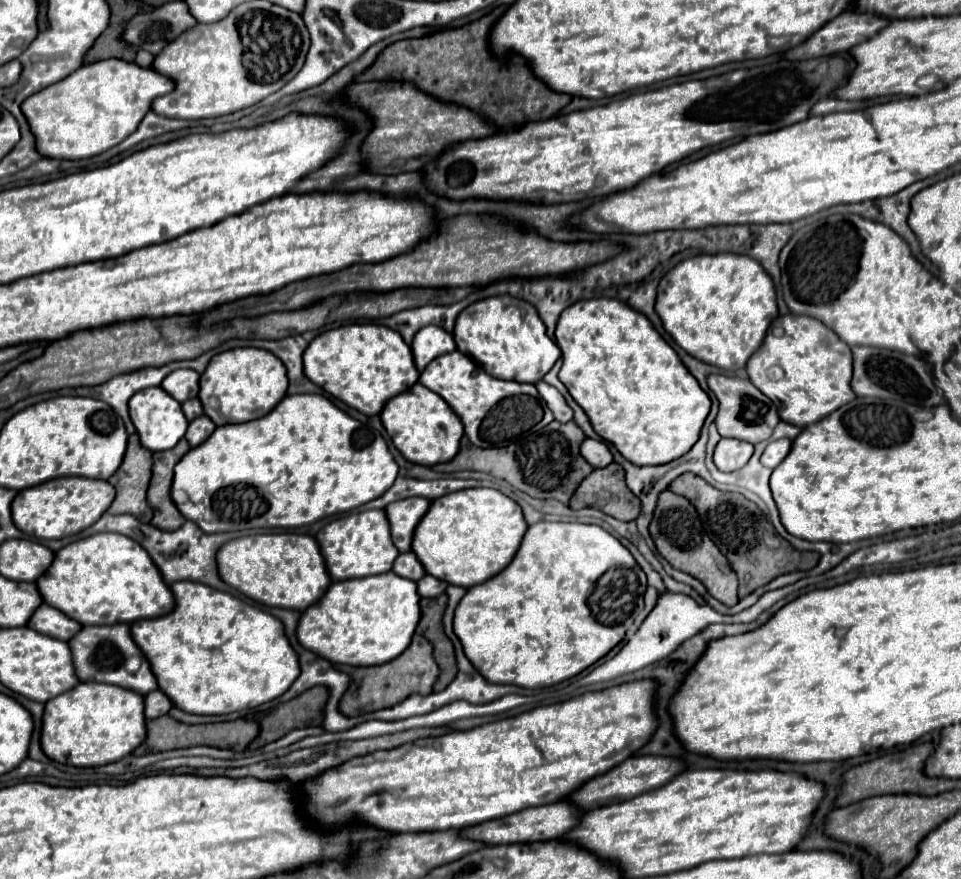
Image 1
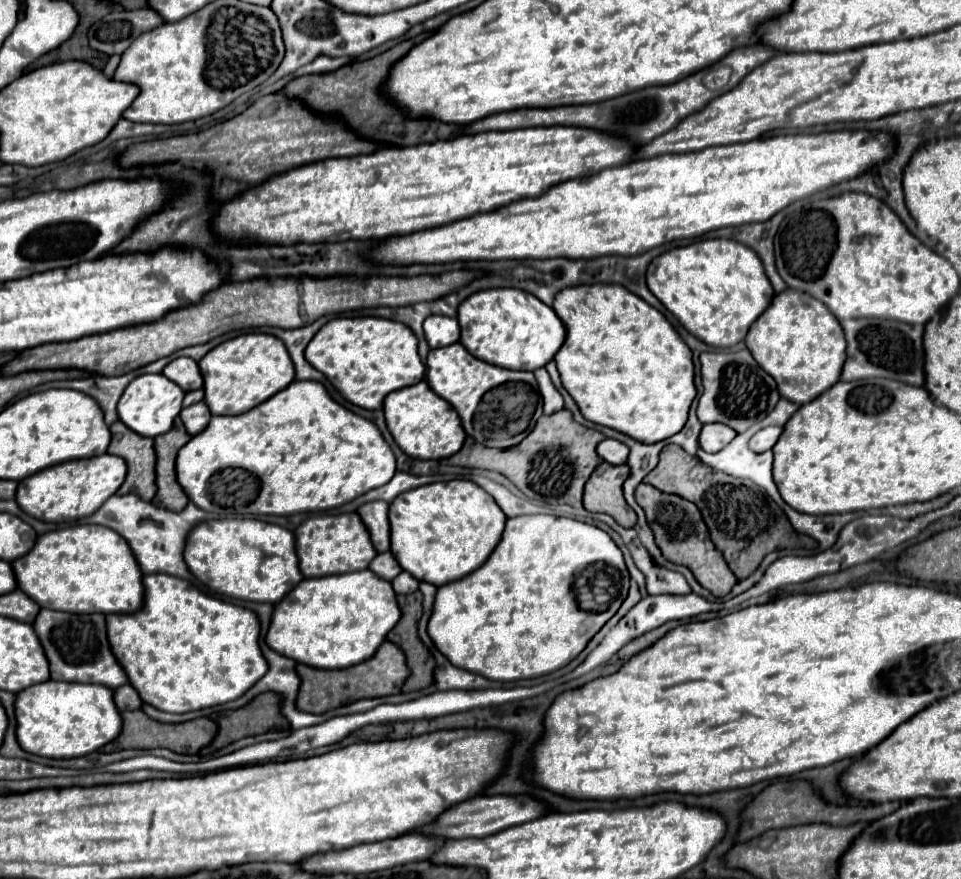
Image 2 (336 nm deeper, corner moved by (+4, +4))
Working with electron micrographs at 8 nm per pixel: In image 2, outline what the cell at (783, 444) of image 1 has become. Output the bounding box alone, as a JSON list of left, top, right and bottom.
[749,426,783,452]

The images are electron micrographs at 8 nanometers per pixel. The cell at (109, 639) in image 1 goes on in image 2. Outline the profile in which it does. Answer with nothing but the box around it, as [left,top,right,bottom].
[33,610,127,690]

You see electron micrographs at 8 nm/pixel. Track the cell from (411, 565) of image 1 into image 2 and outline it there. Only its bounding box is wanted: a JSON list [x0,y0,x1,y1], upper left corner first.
[369,552,401,580]

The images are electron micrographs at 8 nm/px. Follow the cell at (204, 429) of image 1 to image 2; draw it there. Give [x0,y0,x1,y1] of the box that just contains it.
[179,402,211,436]

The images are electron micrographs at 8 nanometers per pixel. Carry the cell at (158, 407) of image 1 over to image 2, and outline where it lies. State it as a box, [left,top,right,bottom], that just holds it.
[117,374,183,438]

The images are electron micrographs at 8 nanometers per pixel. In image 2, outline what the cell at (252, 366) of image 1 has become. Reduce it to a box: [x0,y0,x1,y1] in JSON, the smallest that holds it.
[199,334,293,416]

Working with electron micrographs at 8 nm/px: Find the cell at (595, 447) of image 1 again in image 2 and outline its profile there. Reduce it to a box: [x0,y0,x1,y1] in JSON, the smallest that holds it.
[597,438,629,464]

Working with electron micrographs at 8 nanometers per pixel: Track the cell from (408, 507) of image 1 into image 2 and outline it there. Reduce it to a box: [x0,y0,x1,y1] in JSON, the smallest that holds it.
[357,500,389,552]

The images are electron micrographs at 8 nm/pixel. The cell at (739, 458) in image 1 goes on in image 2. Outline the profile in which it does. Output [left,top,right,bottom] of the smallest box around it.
[699,424,735,452]

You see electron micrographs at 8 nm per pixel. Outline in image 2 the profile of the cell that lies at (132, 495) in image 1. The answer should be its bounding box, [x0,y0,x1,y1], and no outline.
[107,422,157,502]

